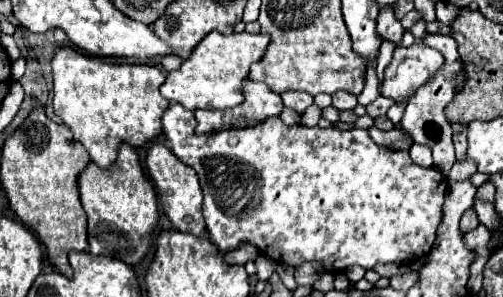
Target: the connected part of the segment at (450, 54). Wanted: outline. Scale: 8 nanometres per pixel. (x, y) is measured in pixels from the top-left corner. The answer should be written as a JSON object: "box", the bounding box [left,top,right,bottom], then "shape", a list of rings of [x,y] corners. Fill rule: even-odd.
{"box":[401,33,461,175],"shape":[[[427,33],[425,39],[423,39],[425,45],[437,49],[441,55],[445,55],[445,63],[443,67],[425,83],[421,85],[413,97],[409,99],[407,103],[407,109],[405,109],[405,115],[401,119],[401,125],[407,133],[411,133],[413,141],[415,143],[421,143],[421,145],[427,145],[431,151],[433,151],[433,159],[435,159],[435,167],[439,171],[443,171],[445,175],[449,173],[449,169],[453,167],[455,163],[455,149],[453,149],[453,141],[451,141],[451,125],[447,123],[445,119],[445,105],[451,103],[453,95],[455,95],[455,75],[459,73],[461,69],[461,59],[459,59],[459,53],[457,53],[457,43],[453,37],[447,37],[447,35],[431,35]]]}

